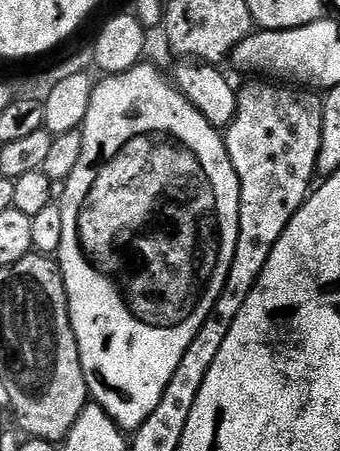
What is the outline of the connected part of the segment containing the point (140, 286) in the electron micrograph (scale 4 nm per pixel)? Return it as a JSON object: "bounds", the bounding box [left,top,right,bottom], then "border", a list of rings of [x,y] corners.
{"bounds":[58,63,240,431],"border":[[[141,63],[133,67],[125,73],[113,73],[105,76],[104,81],[97,80],[92,90],[92,98],[90,99],[90,111],[86,111],[86,119],[82,126],[84,138],[82,139],[82,156],[78,158],[78,167],[74,167],[74,175],[70,175],[70,179],[63,182],[62,189],[64,194],[59,194],[58,204],[62,211],[62,243],[58,254],[58,264],[62,275],[64,276],[64,286],[66,287],[66,295],[68,296],[68,314],[70,315],[70,323],[72,330],[76,336],[78,343],[78,351],[80,352],[80,362],[82,363],[82,371],[86,379],[86,387],[90,394],[91,400],[106,411],[106,415],[110,415],[110,419],[122,431],[134,431],[138,427],[142,427],[142,423],[146,423],[146,419],[150,419],[150,415],[154,411],[154,407],[158,407],[158,403],[162,399],[162,395],[166,391],[166,387],[170,383],[170,379],[174,375],[174,371],[182,363],[182,355],[186,355],[186,351],[190,347],[190,343],[198,335],[198,331],[202,327],[202,323],[209,315],[209,311],[216,306],[216,298],[224,292],[224,281],[228,277],[228,272],[232,266],[234,259],[234,251],[238,243],[238,231],[240,230],[240,180],[234,171],[234,167],[228,158],[228,152],[224,146],[224,139],[221,130],[215,129],[210,122],[193,107],[182,94],[176,90],[175,84],[170,83],[167,76],[164,77],[152,65]]]}

